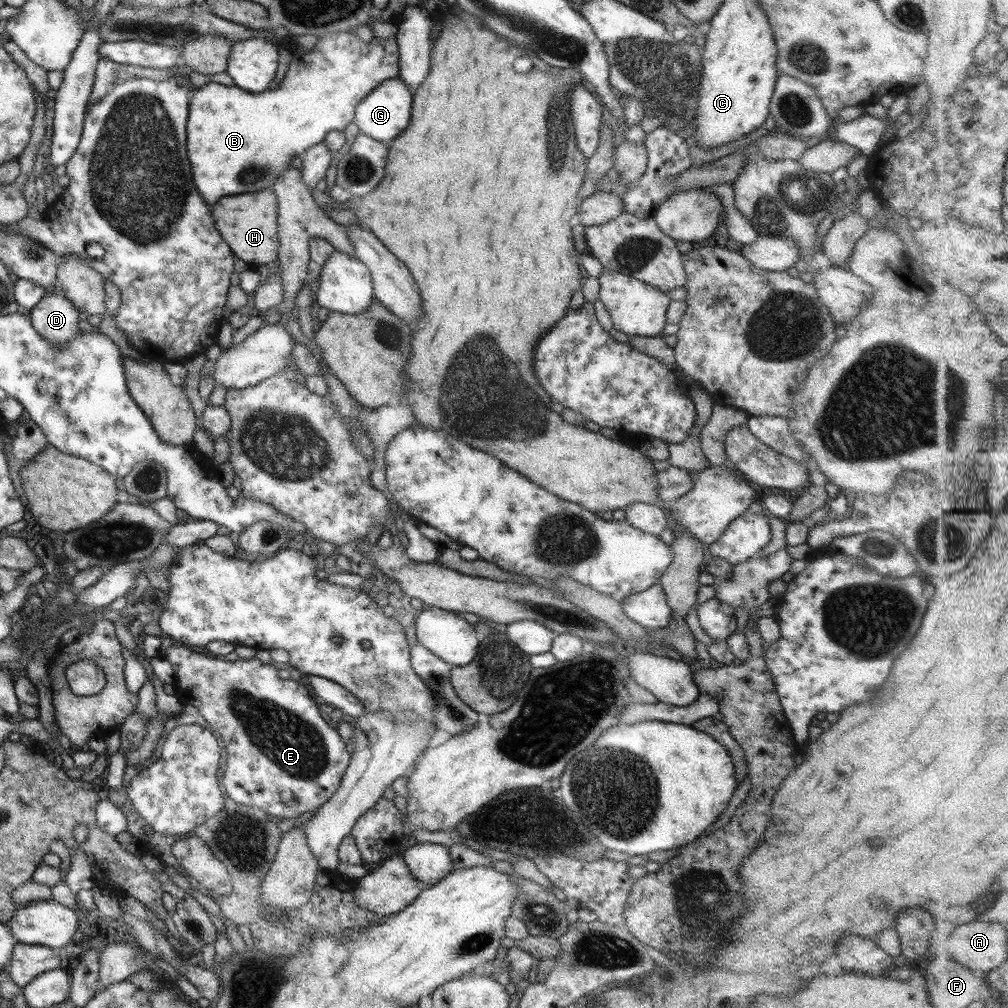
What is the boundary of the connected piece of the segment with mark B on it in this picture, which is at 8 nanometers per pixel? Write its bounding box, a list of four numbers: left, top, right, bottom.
[186,30,399,204]

